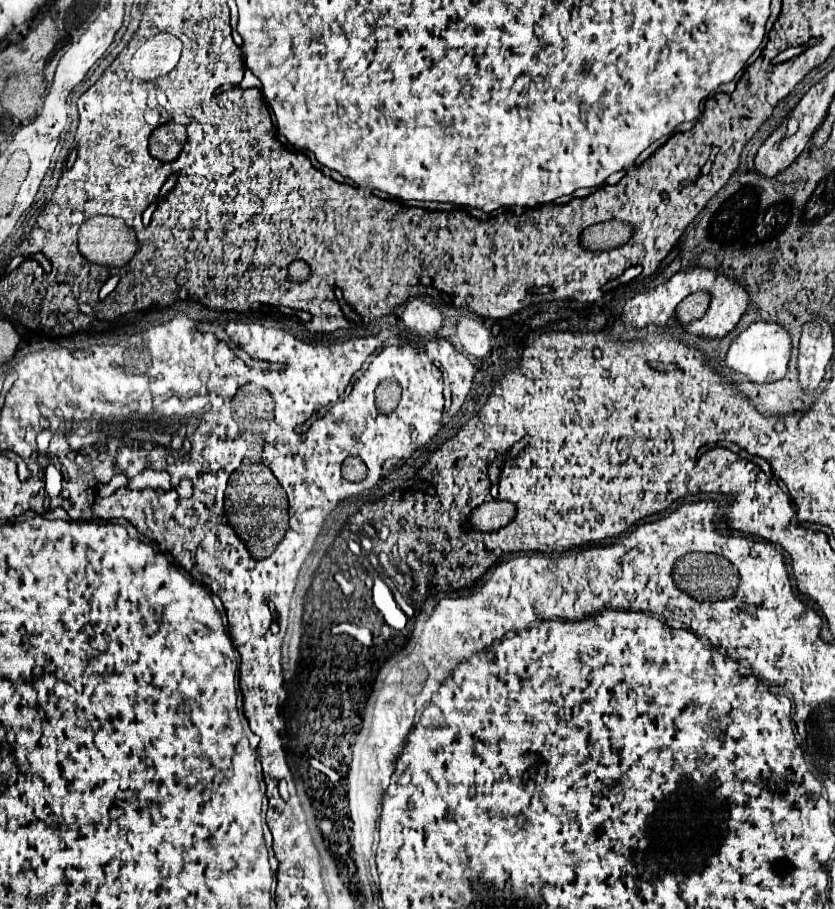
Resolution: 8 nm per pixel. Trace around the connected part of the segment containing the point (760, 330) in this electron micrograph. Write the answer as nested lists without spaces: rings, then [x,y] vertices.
[[[753,322],[749,324],[731,344],[729,352],[727,352],[727,366],[747,378],[753,380],[753,384],[763,384],[763,382],[775,382],[775,380],[781,380],[785,374],[787,374],[787,364],[789,364],[789,358],[791,358],[791,334],[779,324],[779,322]]]

